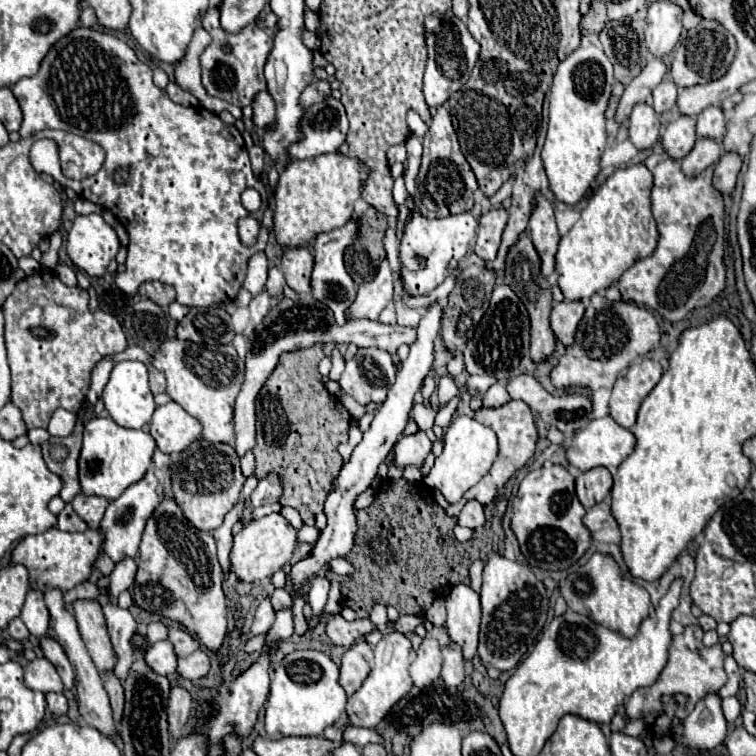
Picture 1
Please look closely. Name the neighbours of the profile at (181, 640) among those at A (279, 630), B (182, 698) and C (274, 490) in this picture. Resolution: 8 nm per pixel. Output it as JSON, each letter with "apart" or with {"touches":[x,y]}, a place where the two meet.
{"A":"apart","B":"apart","C":"apart"}

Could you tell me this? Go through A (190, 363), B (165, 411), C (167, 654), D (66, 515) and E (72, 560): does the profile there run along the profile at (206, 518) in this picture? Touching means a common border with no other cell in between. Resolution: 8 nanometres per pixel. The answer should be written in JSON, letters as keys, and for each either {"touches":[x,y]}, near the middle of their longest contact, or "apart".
{"A":{"touches":[216,442]},"B":{"touches":[186,447]},"C":"apart","D":"apart","E":"apart"}

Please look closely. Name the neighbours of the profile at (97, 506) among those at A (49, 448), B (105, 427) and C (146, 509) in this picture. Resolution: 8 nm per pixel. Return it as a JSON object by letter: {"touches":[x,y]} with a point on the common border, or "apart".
{"A":{"touches":[74,496]},"B":{"touches":[95,495]},"C":{"touches":[103,515]}}

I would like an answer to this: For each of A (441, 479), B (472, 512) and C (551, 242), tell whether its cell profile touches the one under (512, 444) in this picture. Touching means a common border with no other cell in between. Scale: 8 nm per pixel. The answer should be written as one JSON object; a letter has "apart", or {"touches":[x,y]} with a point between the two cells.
{"A":{"touches":[483,475]},"B":{"touches":[469,501]},"C":"apart"}

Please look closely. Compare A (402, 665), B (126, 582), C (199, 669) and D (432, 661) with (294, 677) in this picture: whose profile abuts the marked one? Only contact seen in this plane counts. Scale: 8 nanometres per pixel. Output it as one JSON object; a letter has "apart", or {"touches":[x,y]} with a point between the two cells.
{"A":{"touches":[345,706]},"B":"apart","C":"apart","D":"apart"}

